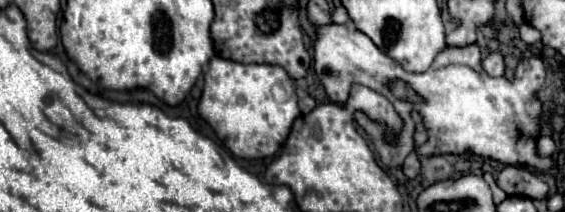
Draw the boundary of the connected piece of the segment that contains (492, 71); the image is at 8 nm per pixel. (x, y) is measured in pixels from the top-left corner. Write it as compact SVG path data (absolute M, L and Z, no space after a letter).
M491 53L485 61L483 61L483 69L491 75L491 77L501 77L505 73L505 57L501 53Z

